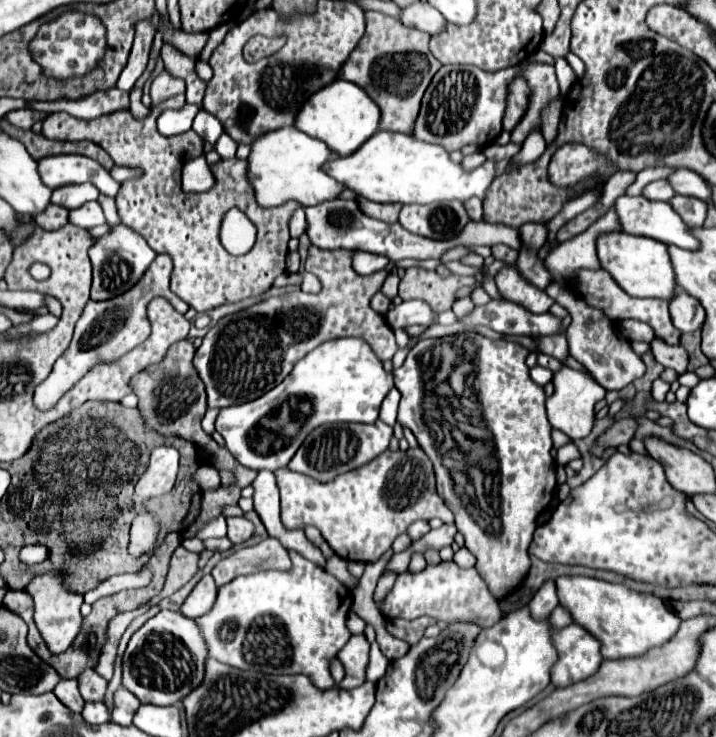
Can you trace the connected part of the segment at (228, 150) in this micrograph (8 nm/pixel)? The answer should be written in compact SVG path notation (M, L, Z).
M223 134L219 136L219 140L215 142L215 150L217 154L225 160L225 158L235 158L235 150L237 150L237 142L233 142L229 138L229 134Z

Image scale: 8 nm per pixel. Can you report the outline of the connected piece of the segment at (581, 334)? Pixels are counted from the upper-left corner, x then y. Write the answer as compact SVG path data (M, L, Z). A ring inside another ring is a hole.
M551 282L545 288L545 292L557 304L567 308L567 312L571 316L571 326L565 330L565 336L567 336L567 342L569 342L569 354L577 362L583 362L585 368L597 378L597 382L605 390L621 390L621 388L629 386L633 380L637 380L645 374L645 364L643 364L641 356L637 356L633 352L633 348L629 346L629 340L625 340L615 330L615 326L607 324L607 318L603 316L603 312L587 306L579 294L575 294L573 290L565 288L559 282Z

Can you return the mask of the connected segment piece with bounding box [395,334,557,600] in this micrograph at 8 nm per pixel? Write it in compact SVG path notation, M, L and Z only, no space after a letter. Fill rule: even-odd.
M477 334L471 338L471 342L477 346L473 360L473 384L465 386L463 390L455 390L449 378L443 378L441 372L447 340L451 342L451 338L419 340L409 350L403 366L395 370L395 388L401 392L397 420L415 434L419 446L431 458L437 476L437 492L455 514L457 530L465 536L467 550L477 558L477 572L489 586L491 594L497 600L503 600L525 580L531 568L527 548L535 532L535 522L539 512L543 512L553 500L553 490L557 488L555 460L551 456L551 424L545 414L545 390L529 378L529 368L525 364L529 350L515 342L489 340ZM431 372L437 374L433 380L429 380ZM429 396L431 406L425 408L425 400Z

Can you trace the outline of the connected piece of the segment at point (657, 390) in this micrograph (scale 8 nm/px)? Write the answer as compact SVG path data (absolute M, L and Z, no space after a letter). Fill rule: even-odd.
M657 378L652 384L651 395L655 398L655 402L663 402L665 400L665 394L669 392L669 384L663 382L661 378Z

